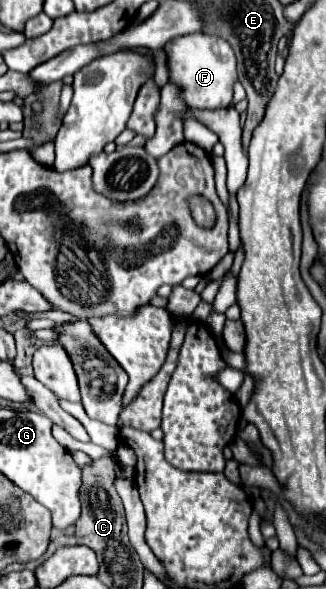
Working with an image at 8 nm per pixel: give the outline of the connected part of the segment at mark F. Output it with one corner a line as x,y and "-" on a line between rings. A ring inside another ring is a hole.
183,35
173,39
163,49
169,57
169,79
175,79
183,87
183,99
187,99
191,109
217,109
229,107
233,99
233,83
237,81
235,53
227,41
219,41
215,35
-
221,45
221,53
219,53

